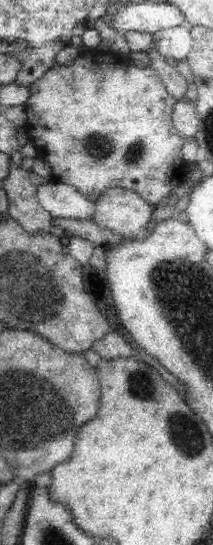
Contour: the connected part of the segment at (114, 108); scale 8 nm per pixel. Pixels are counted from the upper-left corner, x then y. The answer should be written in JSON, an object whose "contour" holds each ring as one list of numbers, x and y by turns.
{"contour":[[85,48,72,63,68,65,56,63,55,66,48,70,39,80,36,80,33,84,29,84,28,86,31,92,29,100,24,105,27,113,26,131,37,147,39,155,48,161,54,181,74,186,80,194,85,195,90,201,97,200,99,195,109,187,132,190,138,195,141,195,142,199,145,199,154,207,154,205,160,203,164,197,168,197,168,195,172,193,172,189,185,178,184,173,187,170,187,166,182,159,182,152,180,152,182,151,184,140,174,129,172,123,172,111,174,105,177,103,177,99,169,94,156,70,150,67,134,66,134,64,129,62,125,57,122,57,120,60,116,60,114,56,102,58,102,54,100,54,98,49,88,50,88,48]]}

